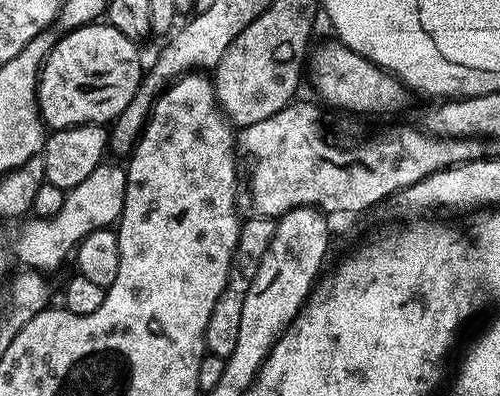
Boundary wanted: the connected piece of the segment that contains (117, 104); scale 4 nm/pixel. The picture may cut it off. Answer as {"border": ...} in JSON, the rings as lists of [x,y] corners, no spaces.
{"border":[[[105,21],[85,23],[83,27],[77,27],[75,31],[65,32],[48,53],[46,64],[42,67],[41,75],[38,76],[38,112],[42,114],[43,124],[45,124],[47,128],[59,131],[65,127],[78,127],[81,123],[106,125],[113,121],[113,119],[125,109],[128,101],[132,101],[132,97],[136,97],[136,89],[142,84],[144,63],[142,67],[142,55],[138,51],[141,51],[139,44],[133,43],[128,37],[124,37],[124,33],[120,33],[120,29],[116,29],[111,23]]]}

